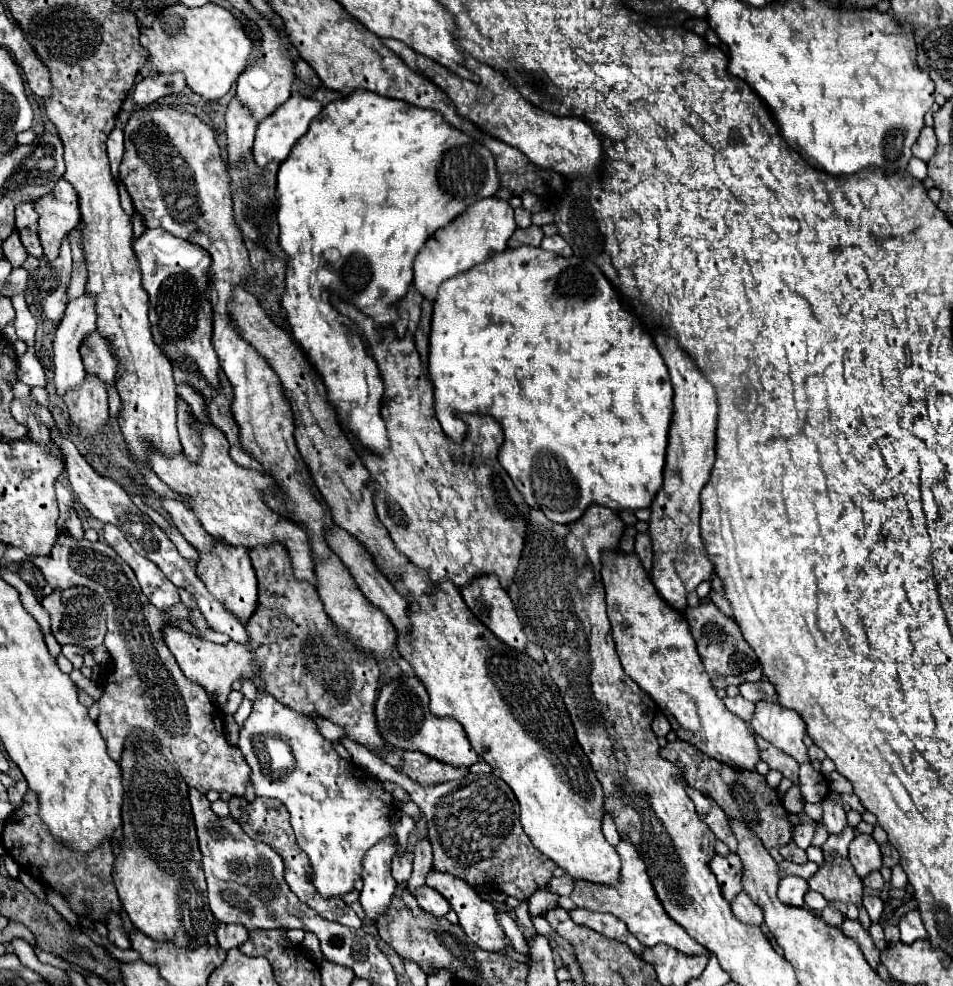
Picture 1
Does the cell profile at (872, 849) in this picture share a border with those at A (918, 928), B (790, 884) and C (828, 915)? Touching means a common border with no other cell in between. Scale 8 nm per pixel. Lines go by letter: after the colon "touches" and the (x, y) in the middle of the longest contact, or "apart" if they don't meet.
A: apart
B: apart
C: apart

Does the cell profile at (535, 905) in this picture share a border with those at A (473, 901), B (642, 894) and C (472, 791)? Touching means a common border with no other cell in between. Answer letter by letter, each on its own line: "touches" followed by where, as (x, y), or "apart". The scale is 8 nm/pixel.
A: apart
B: touches (553, 891)
C: touches (536, 890)

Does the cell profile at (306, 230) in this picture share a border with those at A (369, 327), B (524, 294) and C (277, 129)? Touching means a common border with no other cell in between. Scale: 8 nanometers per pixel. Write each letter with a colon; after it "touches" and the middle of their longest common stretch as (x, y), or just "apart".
A: touches (371, 357)
B: touches (465, 270)
C: touches (302, 135)

